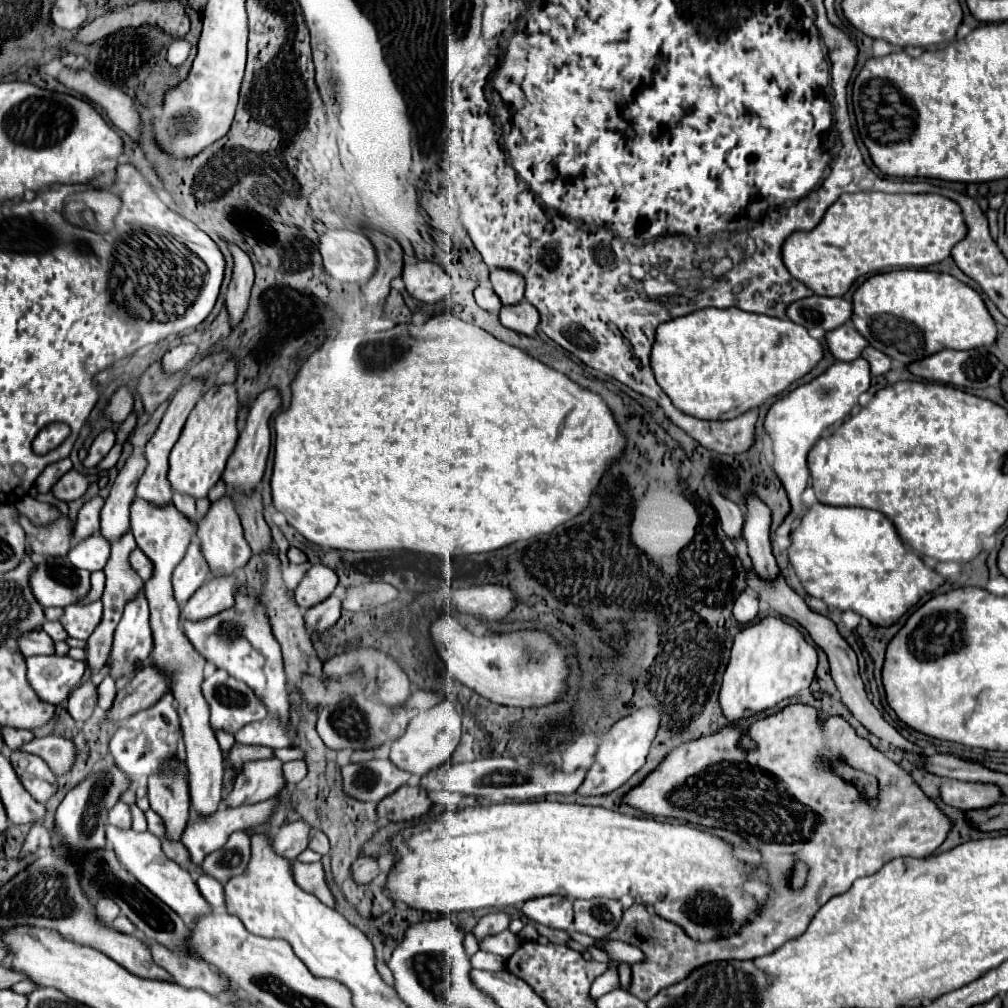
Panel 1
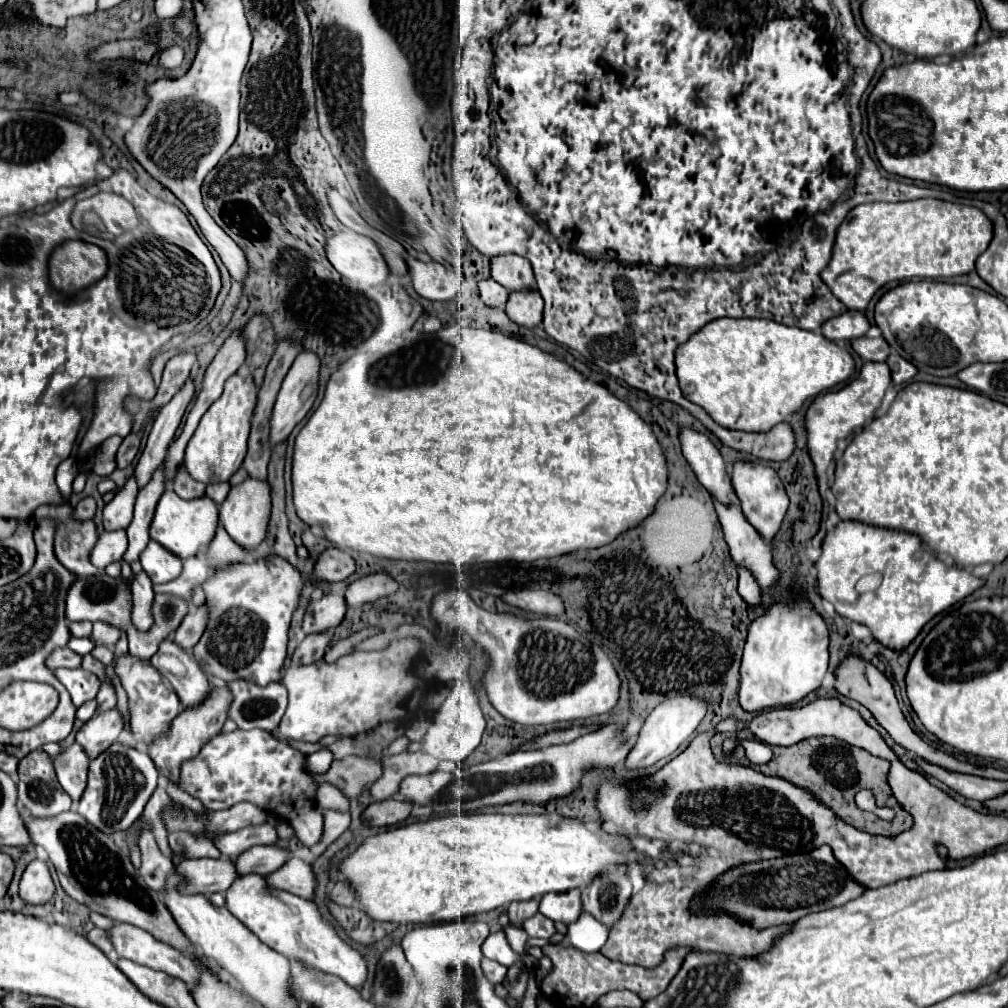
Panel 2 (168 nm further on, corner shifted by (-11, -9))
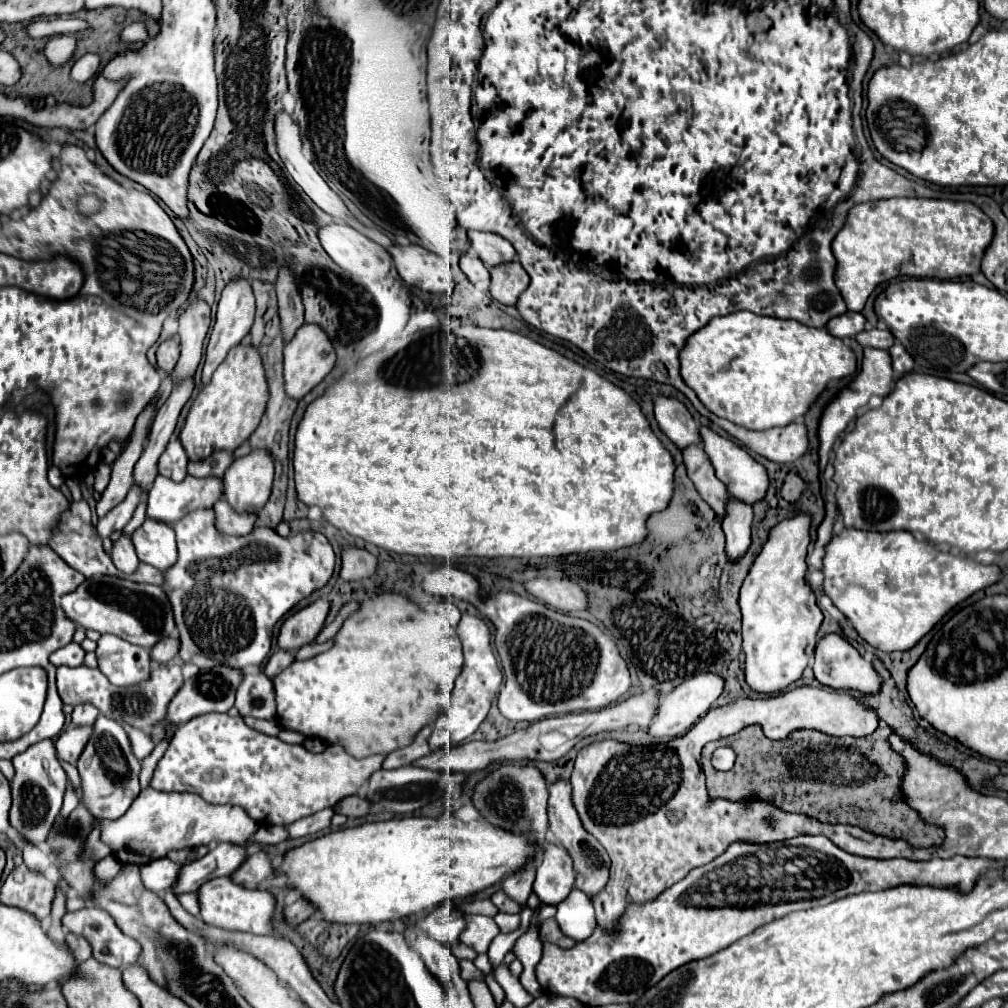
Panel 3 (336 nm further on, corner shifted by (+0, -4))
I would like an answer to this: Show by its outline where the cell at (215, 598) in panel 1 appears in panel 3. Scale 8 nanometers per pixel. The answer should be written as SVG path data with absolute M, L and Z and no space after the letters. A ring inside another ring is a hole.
M161 639L157 645L151 647L151 659L159 663L169 663L179 651L177 639Z

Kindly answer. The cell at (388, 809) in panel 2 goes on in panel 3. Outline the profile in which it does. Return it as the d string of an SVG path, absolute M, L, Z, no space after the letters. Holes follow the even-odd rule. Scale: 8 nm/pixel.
M351 795L351 797L345 797L341 799L335 807L333 807L335 813L341 813L341 815L347 815L347 817L363 817L369 813L369 801L365 797L359 797L359 795Z

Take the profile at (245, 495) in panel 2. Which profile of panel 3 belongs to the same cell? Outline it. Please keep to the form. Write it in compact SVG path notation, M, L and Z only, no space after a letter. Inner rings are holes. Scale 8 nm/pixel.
M253 449L225 471L225 499L237 511L259 511L269 499L273 475L273 455L267 449Z

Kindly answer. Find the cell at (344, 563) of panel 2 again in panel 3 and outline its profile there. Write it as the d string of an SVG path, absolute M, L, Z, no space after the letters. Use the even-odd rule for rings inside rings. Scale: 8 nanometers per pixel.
M195 509L191 511L189 515L185 515L181 521L175 523L175 533L177 533L177 547L179 547L179 559L175 565L171 565L163 575L165 575L165 581L161 585L161 589L165 591L171 607L173 607L173 615L175 615L175 625L179 629L179 639L181 639L181 649L179 649L179 655L185 663L193 663L201 669L211 669L211 667L217 667L217 665L231 665L231 667L237 667L237 669L247 669L249 665L261 665L261 661L267 657L269 649L271 649L271 637L273 637L273 627L275 623L285 615L289 613L301 599L309 597L313 591L321 589L333 575L333 569L335 569L335 553L333 553L333 547L331 543L327 541L327 537L323 533L307 533L307 531L299 531L299 533L291 533L287 537L281 537L277 531L273 531L271 527L255 527L249 535L241 535L241 537L235 537L235 535L225 535L217 529L215 525L215 513L213 509Z

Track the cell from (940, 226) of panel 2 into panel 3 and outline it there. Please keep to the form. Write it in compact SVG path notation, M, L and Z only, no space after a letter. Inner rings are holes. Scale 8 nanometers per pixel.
M897 197L881 199L873 203L859 203L849 211L845 227L833 241L833 253L837 257L837 287L847 303L849 311L863 311L869 295L883 281L895 277L917 277L917 279L953 279L961 275L975 275L981 271L981 259L985 247L993 241L993 221L973 203L947 201L947 199L917 199Z

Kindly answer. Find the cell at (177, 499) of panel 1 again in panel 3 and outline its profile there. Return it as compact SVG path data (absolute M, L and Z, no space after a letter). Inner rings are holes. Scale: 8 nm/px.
M171 439L165 447L165 453L159 457L159 473L173 481L181 481L187 475L187 453L179 439Z

